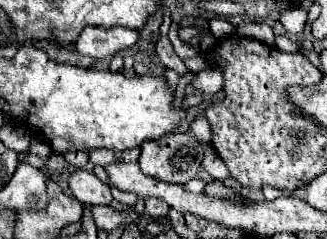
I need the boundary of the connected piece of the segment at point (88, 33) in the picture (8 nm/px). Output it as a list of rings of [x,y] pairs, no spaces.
[[[88,26],[80,34],[80,38],[76,42],[76,50],[84,56],[108,58],[124,48],[130,48],[138,40],[140,40],[140,30],[120,28],[120,26],[116,26],[116,28]]]

